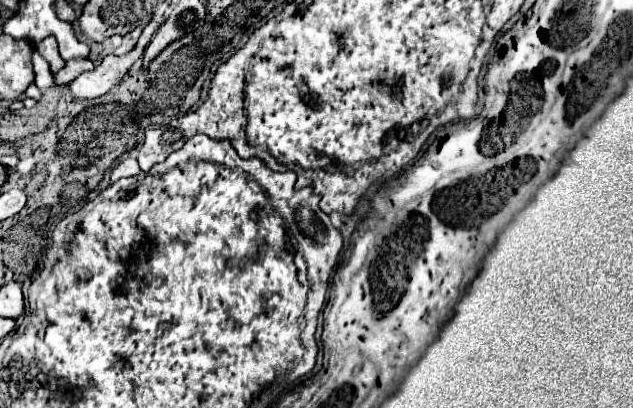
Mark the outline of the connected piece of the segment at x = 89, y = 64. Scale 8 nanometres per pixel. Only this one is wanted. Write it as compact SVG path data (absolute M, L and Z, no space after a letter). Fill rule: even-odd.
M72 59L56 73L54 83L56 83L56 85L68 85L68 83L72 83L80 73L93 69L95 69L95 65L90 59Z

